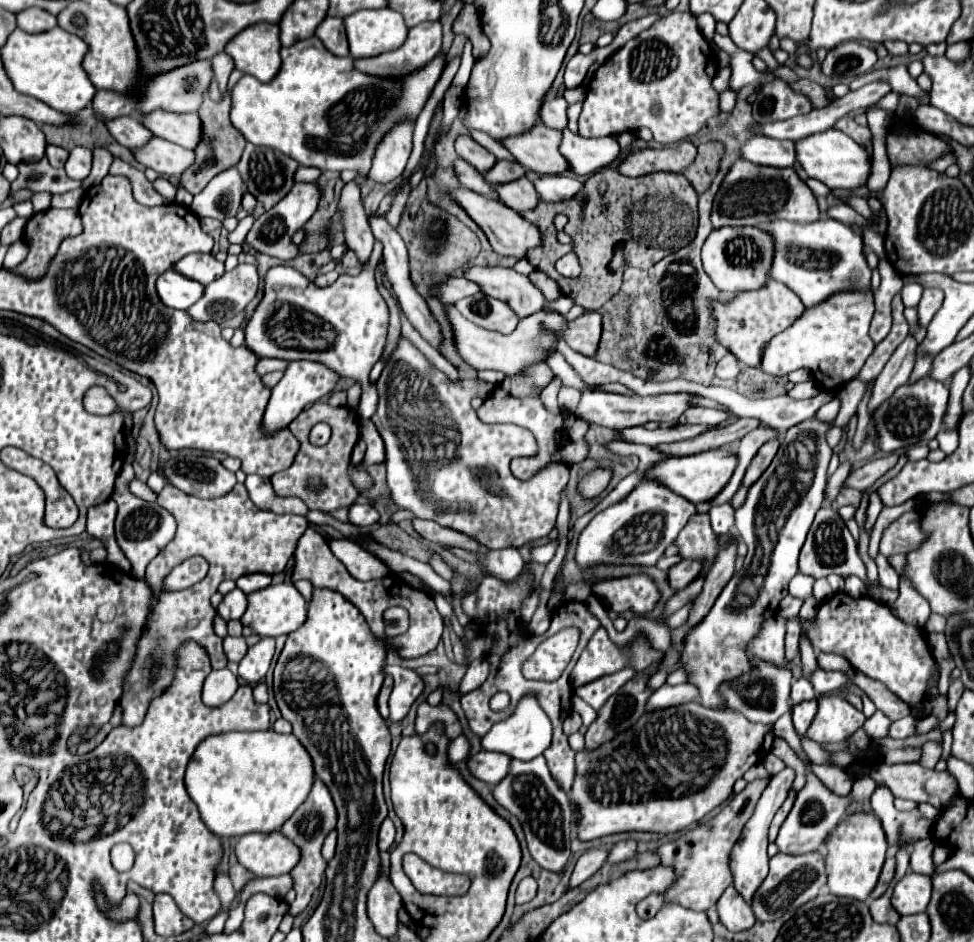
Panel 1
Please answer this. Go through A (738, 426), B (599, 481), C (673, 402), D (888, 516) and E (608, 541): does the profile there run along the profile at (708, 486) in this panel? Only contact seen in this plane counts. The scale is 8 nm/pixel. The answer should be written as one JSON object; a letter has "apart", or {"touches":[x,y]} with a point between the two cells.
{"A":{"touches":[700,452]},"B":"apart","C":"apart","D":"apart","E":{"touches":[671,489]}}

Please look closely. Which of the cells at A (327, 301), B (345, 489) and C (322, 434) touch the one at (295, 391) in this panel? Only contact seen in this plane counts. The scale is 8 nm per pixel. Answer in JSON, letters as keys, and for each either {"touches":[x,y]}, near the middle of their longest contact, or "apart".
{"A":{"touches":[320,363]},"B":{"touches":[303,409]},"C":"apart"}

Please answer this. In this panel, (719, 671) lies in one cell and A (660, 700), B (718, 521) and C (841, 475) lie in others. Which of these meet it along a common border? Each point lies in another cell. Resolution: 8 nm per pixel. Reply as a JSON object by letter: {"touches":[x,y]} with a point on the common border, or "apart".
{"A":{"touches":[697,689]},"B":{"touches":[734,520]},"C":{"touches":[823,491]}}

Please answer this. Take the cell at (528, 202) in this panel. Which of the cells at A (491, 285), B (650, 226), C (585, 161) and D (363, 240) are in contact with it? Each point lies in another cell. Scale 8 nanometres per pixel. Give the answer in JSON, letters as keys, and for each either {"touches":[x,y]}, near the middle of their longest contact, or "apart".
{"A":"apart","B":{"touches":[532,208]},"C":"apart","D":"apart"}

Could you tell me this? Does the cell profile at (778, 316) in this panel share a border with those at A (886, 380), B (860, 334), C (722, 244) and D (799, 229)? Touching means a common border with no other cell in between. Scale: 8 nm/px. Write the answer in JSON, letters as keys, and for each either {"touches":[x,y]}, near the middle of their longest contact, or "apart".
{"A":"apart","B":{"touches":[779,333]},"C":{"touches":[754,289]},"D":{"touches":[790,289]}}

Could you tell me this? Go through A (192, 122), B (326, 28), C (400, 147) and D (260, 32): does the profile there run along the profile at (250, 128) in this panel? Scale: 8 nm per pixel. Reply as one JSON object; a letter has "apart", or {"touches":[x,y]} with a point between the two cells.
{"A":"apart","B":{"touches":[328,49]},"C":{"touches":[382,137]},"D":{"touches":[274,76]}}

